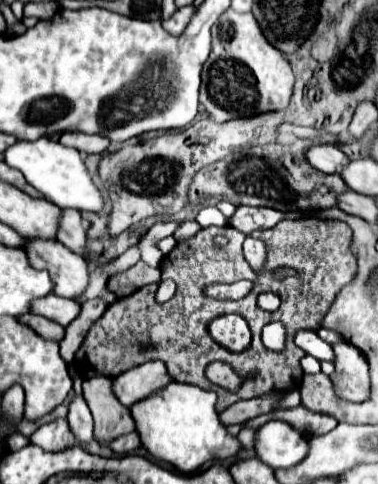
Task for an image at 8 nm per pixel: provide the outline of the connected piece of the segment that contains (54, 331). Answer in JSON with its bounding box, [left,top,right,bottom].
[18,313,64,341]

